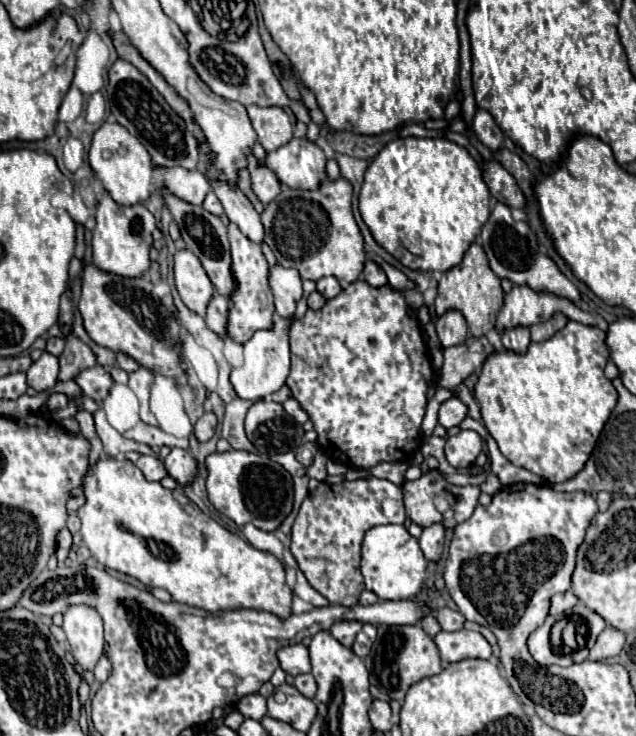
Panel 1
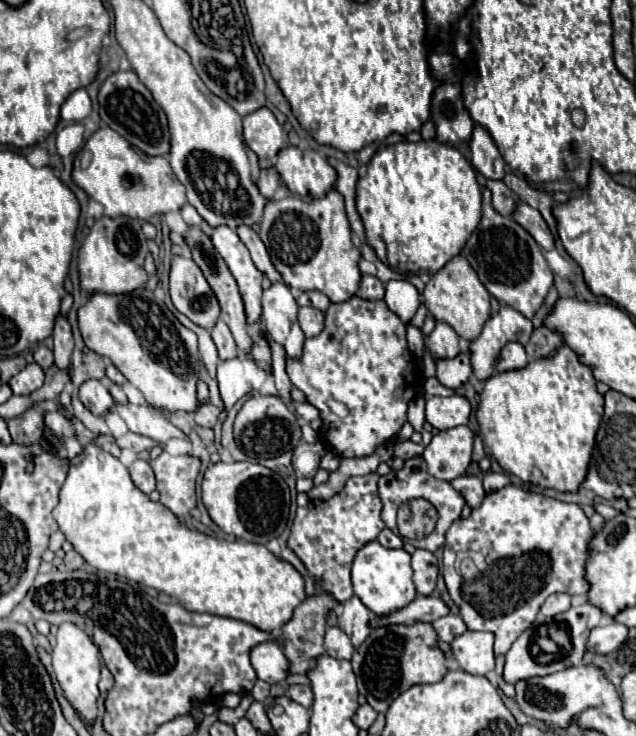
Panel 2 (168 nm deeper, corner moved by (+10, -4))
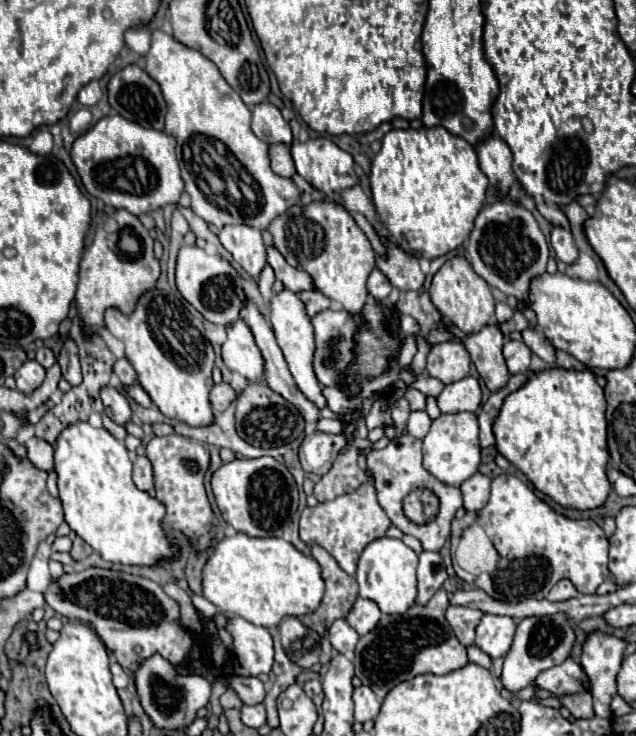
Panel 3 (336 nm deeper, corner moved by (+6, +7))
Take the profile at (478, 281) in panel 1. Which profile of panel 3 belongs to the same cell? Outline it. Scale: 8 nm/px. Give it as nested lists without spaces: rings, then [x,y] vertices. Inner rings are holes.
[[[463,256],[449,258],[437,270],[437,274],[433,276],[431,288],[429,288],[429,296],[431,296],[433,306],[465,334],[479,332],[489,322],[495,310],[495,300],[491,296],[489,284],[481,276],[477,276],[477,272],[473,272],[471,264]]]

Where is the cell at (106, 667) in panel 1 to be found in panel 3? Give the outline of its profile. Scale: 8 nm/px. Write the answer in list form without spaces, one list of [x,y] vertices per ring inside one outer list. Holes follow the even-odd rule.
[[[111,662],[111,674],[113,674],[113,684],[115,684],[117,690],[123,690],[123,688],[129,686],[131,678],[129,678],[129,674],[117,662]]]

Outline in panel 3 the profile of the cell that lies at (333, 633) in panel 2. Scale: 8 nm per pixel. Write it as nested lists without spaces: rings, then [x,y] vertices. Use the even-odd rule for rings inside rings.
[[[335,620],[329,628],[329,642],[339,654],[355,650],[355,644],[359,640],[359,634],[345,622],[345,620]]]

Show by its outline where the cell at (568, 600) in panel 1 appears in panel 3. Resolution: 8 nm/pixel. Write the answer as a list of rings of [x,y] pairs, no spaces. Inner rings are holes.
[[[559,580],[559,582],[551,588],[551,592],[547,594],[547,600],[549,600],[549,602],[561,602],[561,600],[569,600],[569,598],[573,598],[573,596],[579,596],[577,588],[575,588],[569,580]]]

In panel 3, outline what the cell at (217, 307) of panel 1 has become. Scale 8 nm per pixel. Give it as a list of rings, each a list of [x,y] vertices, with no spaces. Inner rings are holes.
[[[243,320],[227,328],[227,340],[223,344],[223,362],[229,370],[239,372],[249,382],[263,380],[265,360],[253,340],[253,332],[249,332],[249,326]]]

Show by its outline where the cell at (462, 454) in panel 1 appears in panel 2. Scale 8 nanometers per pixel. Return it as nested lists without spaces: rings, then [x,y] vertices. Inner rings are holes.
[[[465,425],[445,429],[433,435],[431,443],[425,447],[425,453],[423,453],[429,473],[435,479],[443,479],[443,481],[461,477],[467,465],[471,463],[473,439],[475,435]]]

